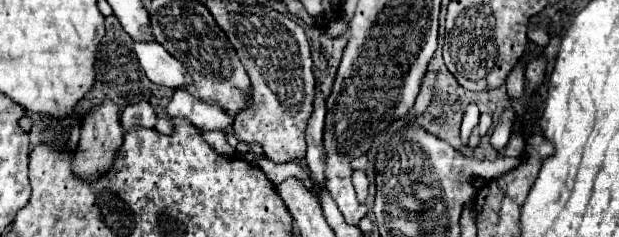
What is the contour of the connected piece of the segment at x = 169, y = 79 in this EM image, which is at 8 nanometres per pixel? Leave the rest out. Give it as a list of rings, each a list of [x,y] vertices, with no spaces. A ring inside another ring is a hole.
[[[135,42],[133,46],[147,78],[165,88],[183,88],[193,82],[187,70],[157,42]]]

